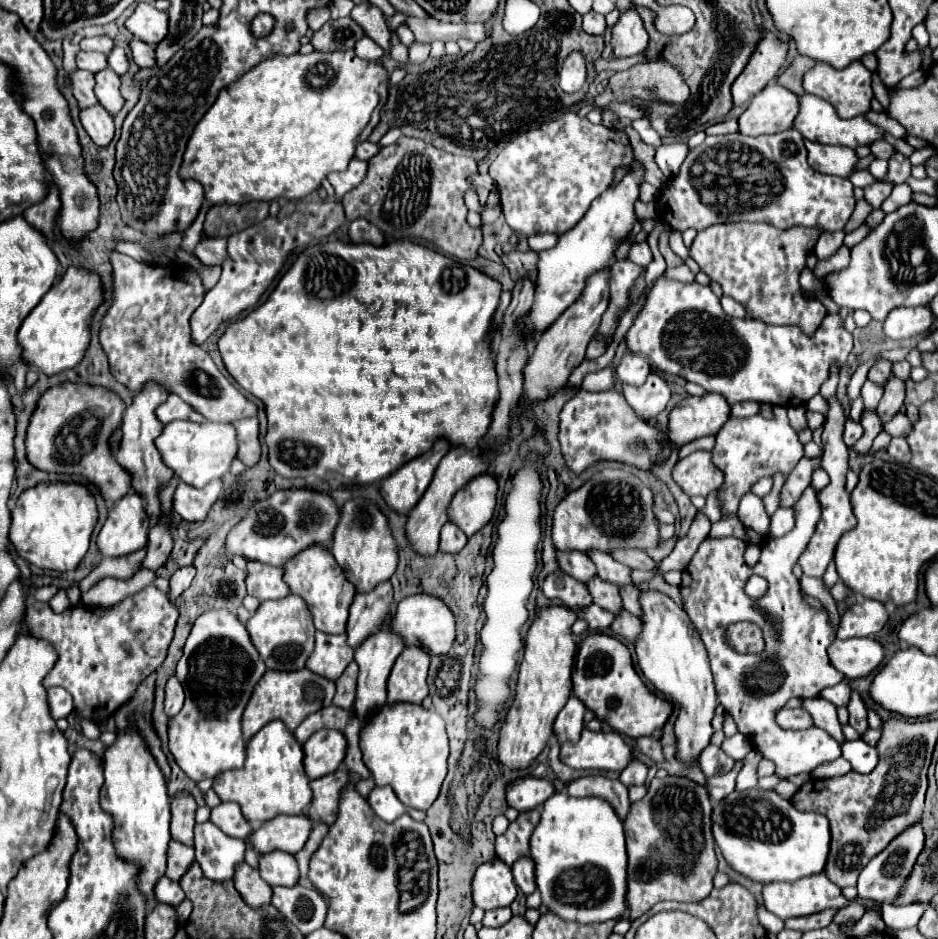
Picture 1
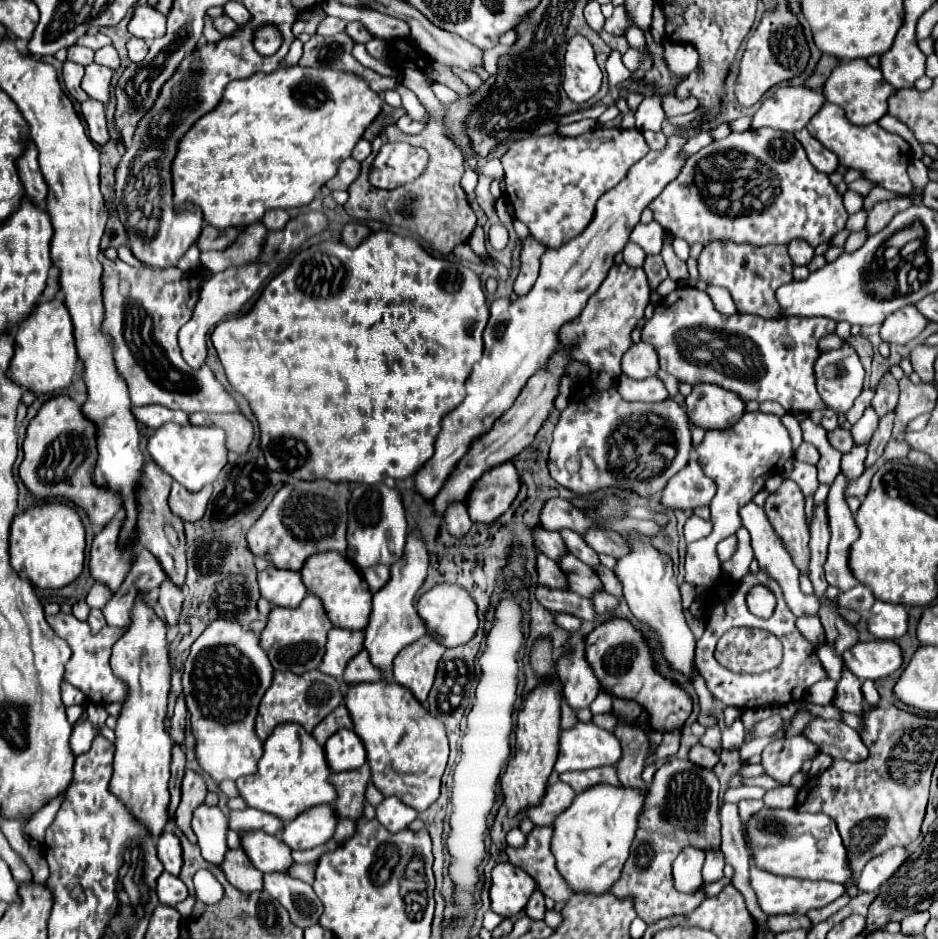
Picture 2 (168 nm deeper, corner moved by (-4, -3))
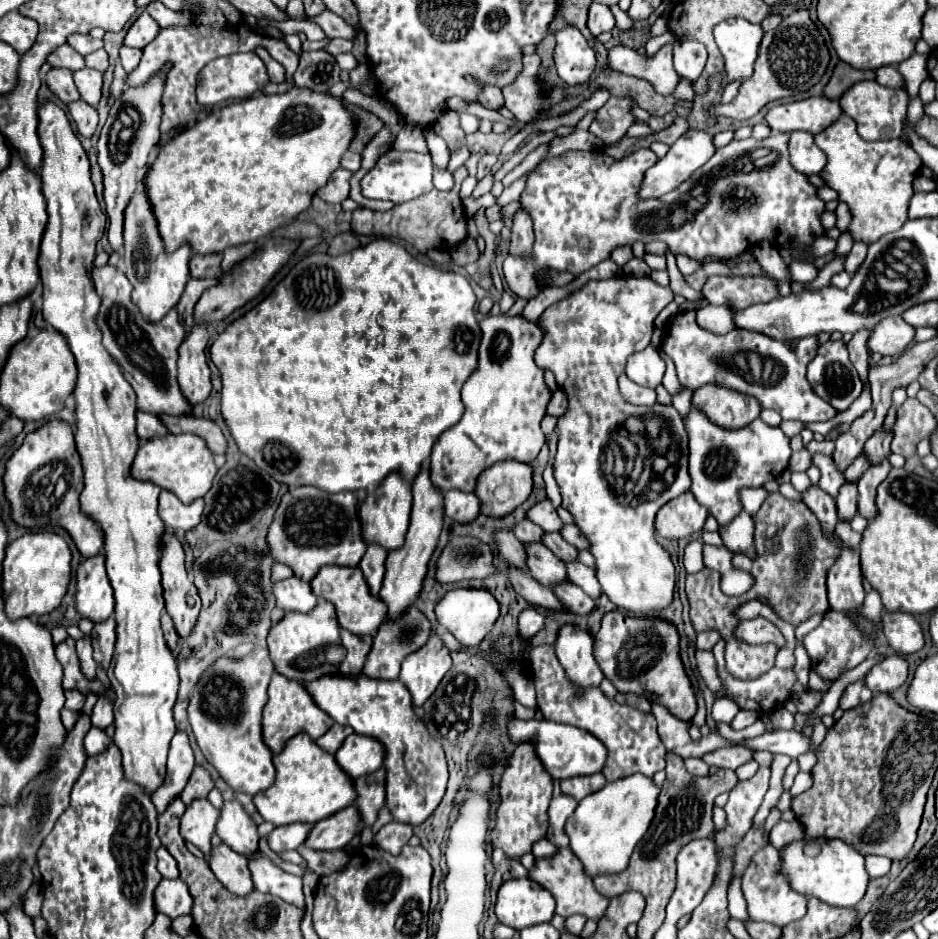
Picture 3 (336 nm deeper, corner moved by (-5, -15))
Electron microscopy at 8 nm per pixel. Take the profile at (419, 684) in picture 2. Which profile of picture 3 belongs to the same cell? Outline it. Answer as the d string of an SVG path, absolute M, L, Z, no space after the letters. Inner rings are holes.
M432 635L424 647L410 653L402 663L400 681L410 691L412 703L422 705L434 693L450 667L450 651L438 635Z

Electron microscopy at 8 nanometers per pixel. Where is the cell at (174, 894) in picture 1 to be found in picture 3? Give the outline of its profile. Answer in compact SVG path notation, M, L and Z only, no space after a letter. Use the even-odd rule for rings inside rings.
M162 879L154 891L154 905L158 913L176 919L192 913L194 899L182 879Z

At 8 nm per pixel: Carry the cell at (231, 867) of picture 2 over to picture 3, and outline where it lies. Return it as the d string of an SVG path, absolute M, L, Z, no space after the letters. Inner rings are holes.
M220 843L218 847L212 847L208 865L220 883L234 895L246 895L254 889L250 871L246 867L246 857L232 851L228 845Z

